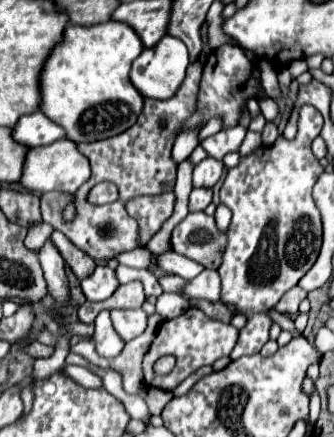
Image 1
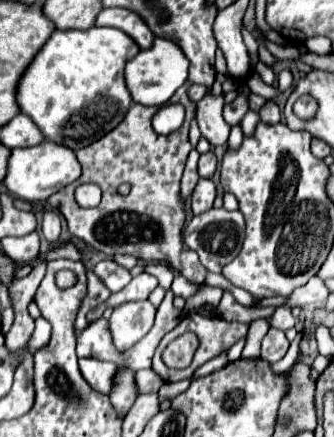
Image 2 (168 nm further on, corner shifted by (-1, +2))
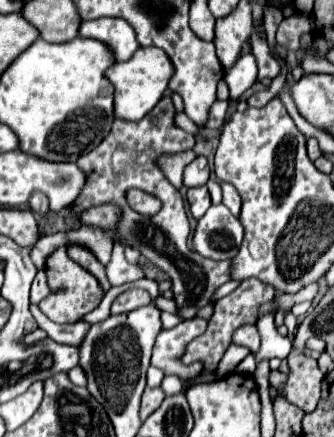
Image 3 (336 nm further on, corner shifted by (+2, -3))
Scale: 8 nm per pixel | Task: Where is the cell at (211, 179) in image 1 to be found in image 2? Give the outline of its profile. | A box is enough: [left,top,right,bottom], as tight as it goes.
[197,151,217,177]

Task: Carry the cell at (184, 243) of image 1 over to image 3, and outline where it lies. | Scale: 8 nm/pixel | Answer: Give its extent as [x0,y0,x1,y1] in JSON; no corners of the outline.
[192,206,244,260]

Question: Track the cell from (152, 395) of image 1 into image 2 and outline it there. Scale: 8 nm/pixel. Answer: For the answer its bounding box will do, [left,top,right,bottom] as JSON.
[79,359,115,393]

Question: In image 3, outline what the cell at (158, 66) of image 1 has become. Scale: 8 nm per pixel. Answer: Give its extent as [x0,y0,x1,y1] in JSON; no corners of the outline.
[106,46,172,120]

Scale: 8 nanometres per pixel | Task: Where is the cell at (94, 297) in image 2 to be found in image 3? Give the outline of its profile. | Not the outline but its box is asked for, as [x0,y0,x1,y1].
[68,246,110,294]

